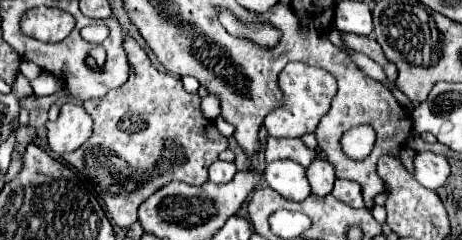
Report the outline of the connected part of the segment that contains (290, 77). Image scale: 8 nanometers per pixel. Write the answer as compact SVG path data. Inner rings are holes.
M289 63L279 75L279 87L283 91L283 105L271 111L263 123L267 127L267 133L277 139L297 139L307 133L313 133L321 117L329 111L337 92L337 82L331 74L305 63Z

